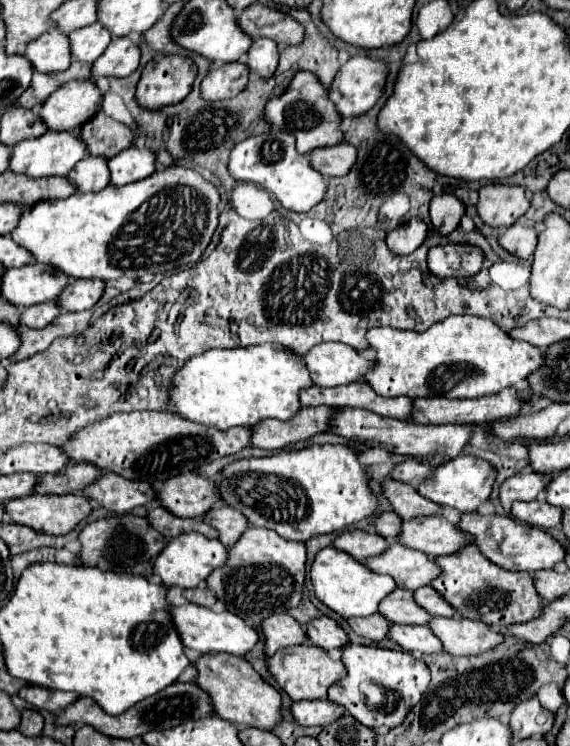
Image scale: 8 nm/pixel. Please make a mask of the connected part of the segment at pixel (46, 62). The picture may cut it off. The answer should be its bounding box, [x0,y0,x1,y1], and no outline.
[24,28,72,74]

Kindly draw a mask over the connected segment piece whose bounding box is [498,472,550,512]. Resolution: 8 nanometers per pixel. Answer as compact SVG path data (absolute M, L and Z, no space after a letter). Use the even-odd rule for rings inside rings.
M532 472L506 478L498 490L498 500L502 508L508 512L514 500L534 500L542 492L542 482L546 482L546 478L550 478L550 474L532 474Z

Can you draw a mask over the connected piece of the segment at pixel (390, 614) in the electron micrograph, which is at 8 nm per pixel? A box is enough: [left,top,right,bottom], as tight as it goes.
[378,588,432,624]

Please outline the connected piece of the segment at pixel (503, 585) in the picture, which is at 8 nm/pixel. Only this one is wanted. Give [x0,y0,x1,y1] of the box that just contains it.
[430,544,542,630]

